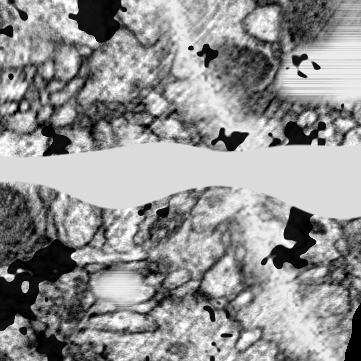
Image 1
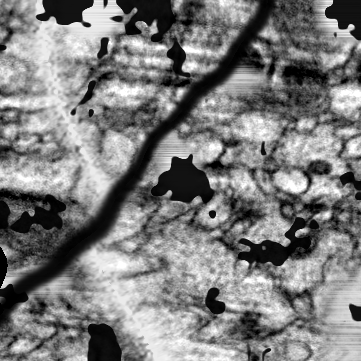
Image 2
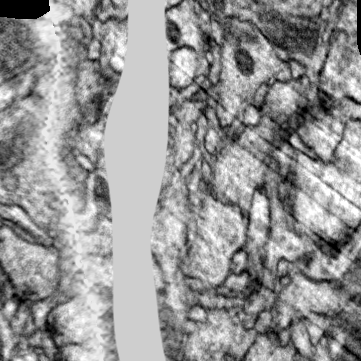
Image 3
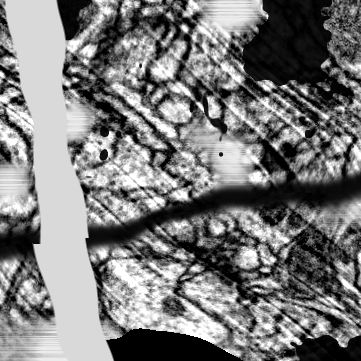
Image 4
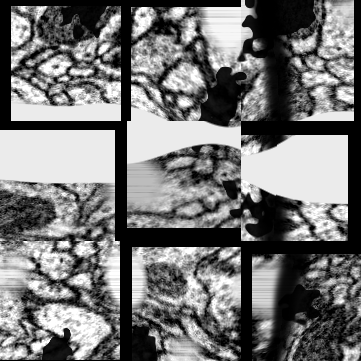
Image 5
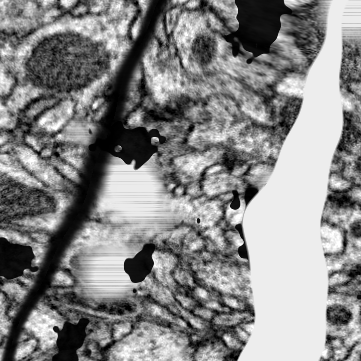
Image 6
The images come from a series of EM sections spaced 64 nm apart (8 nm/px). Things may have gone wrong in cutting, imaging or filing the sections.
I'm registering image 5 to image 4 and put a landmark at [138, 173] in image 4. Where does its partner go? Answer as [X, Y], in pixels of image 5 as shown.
[174, 196]

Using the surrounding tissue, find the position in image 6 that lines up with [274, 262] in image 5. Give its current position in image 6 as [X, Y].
[184, 236]

